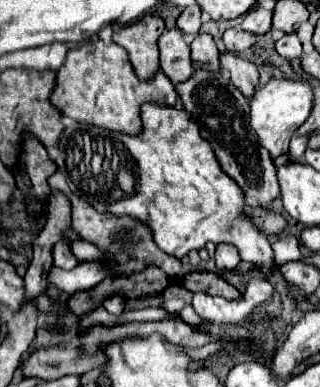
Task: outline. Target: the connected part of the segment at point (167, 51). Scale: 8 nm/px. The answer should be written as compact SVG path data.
M179 29L165 31L159 37L159 65L173 85L191 77L193 67L189 59L189 45L183 41Z

